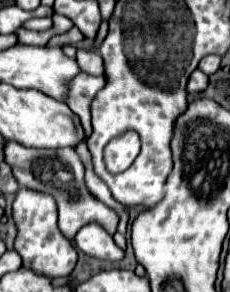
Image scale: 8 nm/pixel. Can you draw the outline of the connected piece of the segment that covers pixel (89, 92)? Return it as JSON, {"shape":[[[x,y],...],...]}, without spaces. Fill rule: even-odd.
{"shape":[[[81,74],[77,76],[77,80],[73,80],[73,84],[69,84],[69,96],[67,96],[67,104],[69,108],[81,118],[83,128],[89,136],[89,124],[91,124],[91,116],[89,116],[89,104],[95,98],[95,94],[99,90],[103,90],[107,84],[105,76],[91,76],[91,74]]]}

